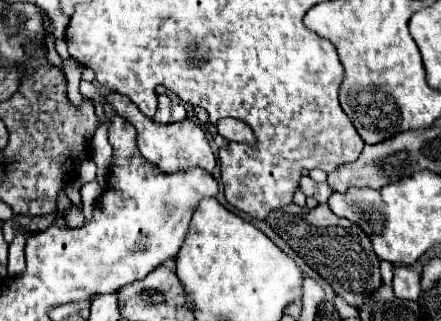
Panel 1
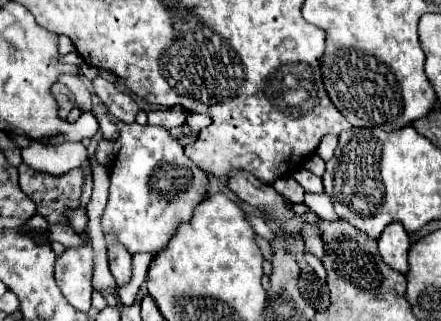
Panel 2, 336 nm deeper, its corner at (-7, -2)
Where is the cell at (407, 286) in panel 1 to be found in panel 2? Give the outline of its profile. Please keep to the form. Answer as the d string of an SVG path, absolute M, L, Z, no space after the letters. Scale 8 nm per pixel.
M392 222L378 238L378 250L382 260L402 274L408 272L408 248L410 240L400 222Z

